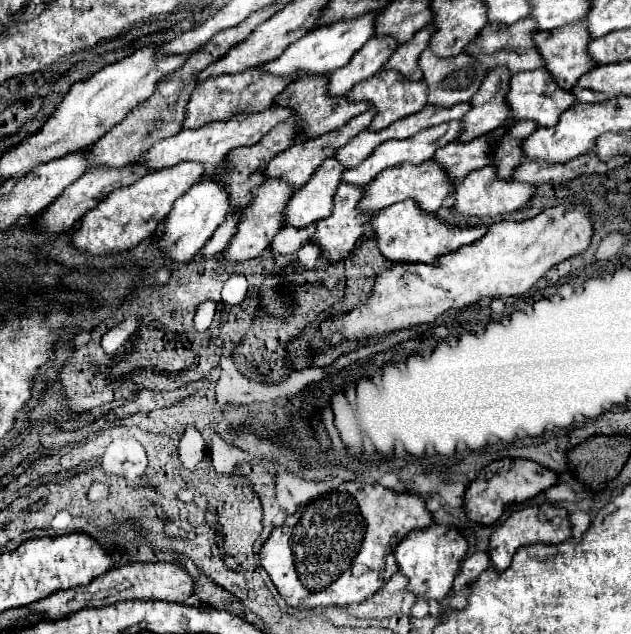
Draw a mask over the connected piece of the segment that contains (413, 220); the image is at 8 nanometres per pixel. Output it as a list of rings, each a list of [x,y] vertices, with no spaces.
[[[402,200],[396,202],[382,212],[378,212],[372,220],[372,226],[378,236],[380,252],[394,262],[422,262],[422,264],[436,264],[440,256],[460,250],[466,244],[476,242],[482,234],[486,234],[488,226],[454,226],[436,214],[424,212],[416,200]]]

